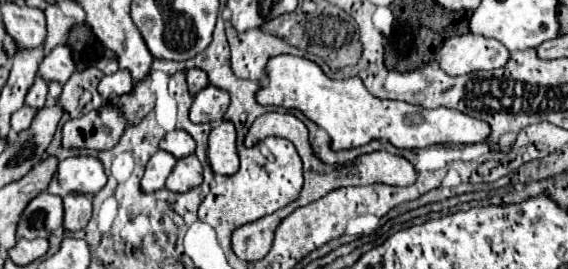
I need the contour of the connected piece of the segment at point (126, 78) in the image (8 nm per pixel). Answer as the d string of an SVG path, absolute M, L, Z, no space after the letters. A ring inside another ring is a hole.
M117 71L113 75L105 75L99 83L99 95L107 101L117 101L121 95L131 93L133 89L133 79L129 71Z

